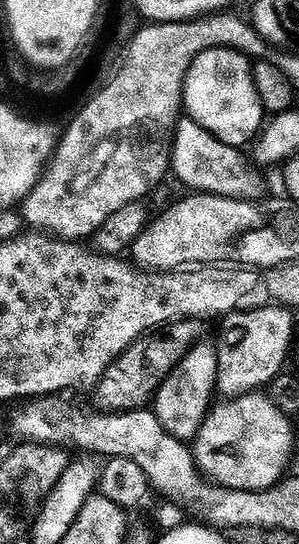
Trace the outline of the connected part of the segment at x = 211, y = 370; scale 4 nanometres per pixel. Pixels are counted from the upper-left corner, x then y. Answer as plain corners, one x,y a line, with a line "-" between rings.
204,340
197,341
171,374
159,383
154,396
154,413
166,432
170,432
170,436
181,440
195,440
200,437
200,431
210,418
219,381
220,350

